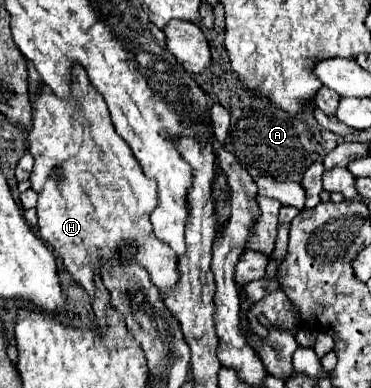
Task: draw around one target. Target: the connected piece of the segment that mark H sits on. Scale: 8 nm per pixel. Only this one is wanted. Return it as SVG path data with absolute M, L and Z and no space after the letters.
M74 63L68 99L56 97L46 85L40 85L36 89L34 121L28 133L28 151L34 157L34 171L30 175L30 183L32 189L38 193L36 213L38 213L40 237L56 251L56 255L62 257L68 273L86 289L90 297L94 297L92 269L100 267L98 257L102 255L104 259L110 259L122 247L130 247L130 251L138 249L132 255L132 259L150 273L152 283L162 293L174 289L174 285L178 283L176 255L174 251L170 251L170 247L166 247L166 243L162 243L154 235L148 221L150 211L156 207L156 185L152 179L148 179L142 173L130 147L114 131L108 107L102 95L98 95L98 91L90 87L86 71L80 63Z

